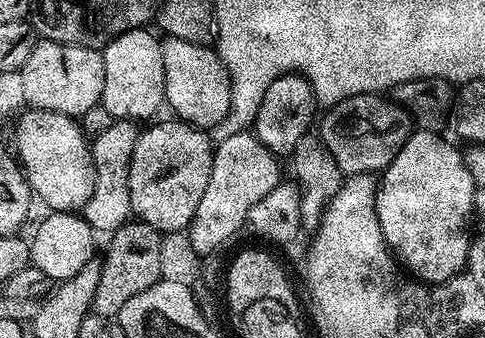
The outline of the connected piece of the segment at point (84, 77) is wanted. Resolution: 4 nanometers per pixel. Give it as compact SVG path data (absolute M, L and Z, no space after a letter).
M36 41L33 52L29 52L29 60L25 60L18 78L23 85L26 105L36 110L52 110L58 114L82 116L89 112L89 108L100 105L103 100L103 56L99 50L91 50L87 46Z

